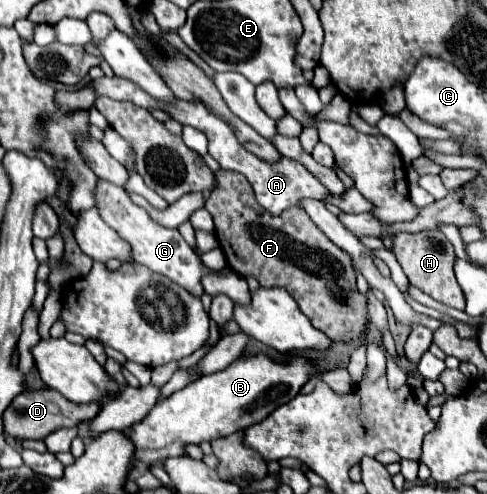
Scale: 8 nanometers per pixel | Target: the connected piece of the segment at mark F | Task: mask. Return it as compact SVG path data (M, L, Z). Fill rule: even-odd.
M228 169L216 171L216 189L206 199L206 209L210 211L216 237L226 255L228 265L242 277L254 277L262 287L284 287L300 305L300 309L310 317L314 327L322 329L332 341L352 341L362 339L370 331L370 315L368 315L368 295L362 295L356 287L356 271L352 267L352 259L346 251L338 249L320 229L310 221L304 209L290 207L278 217L270 211L262 209L254 197L252 185L242 177L242 173L234 173Z

